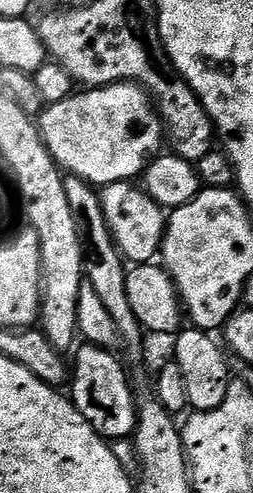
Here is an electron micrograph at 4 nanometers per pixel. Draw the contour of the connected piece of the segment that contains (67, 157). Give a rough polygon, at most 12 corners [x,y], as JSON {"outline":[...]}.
{"outline":[[140,84],[74,91],[40,113],[68,175],[140,177],[163,125]]}

